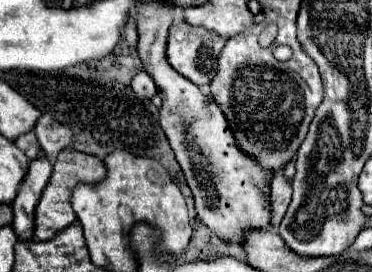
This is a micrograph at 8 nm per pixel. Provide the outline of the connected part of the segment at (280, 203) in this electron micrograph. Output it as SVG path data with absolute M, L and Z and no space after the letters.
M277 171L271 179L271 193L269 193L269 199L271 199L271 223L269 223L269 229L277 229L287 207L289 207L289 201L291 201L291 185L285 181L283 173Z

